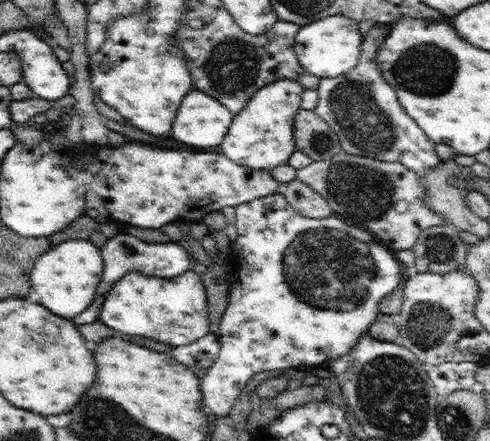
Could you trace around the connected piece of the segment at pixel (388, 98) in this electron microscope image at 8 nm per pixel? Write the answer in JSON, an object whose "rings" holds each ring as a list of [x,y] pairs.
{"rings":[[[376,24],[362,37],[357,66],[337,77],[320,78],[314,110],[337,134],[344,152],[379,161],[397,161],[421,176],[444,160],[437,155],[435,143],[407,115],[393,87],[381,77],[375,55],[389,31],[390,25]]]}

